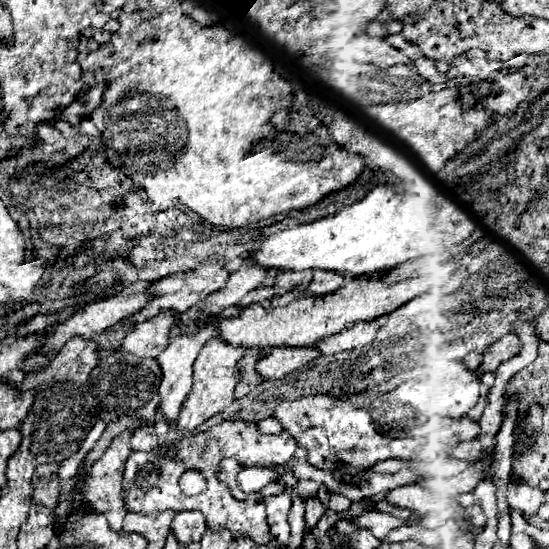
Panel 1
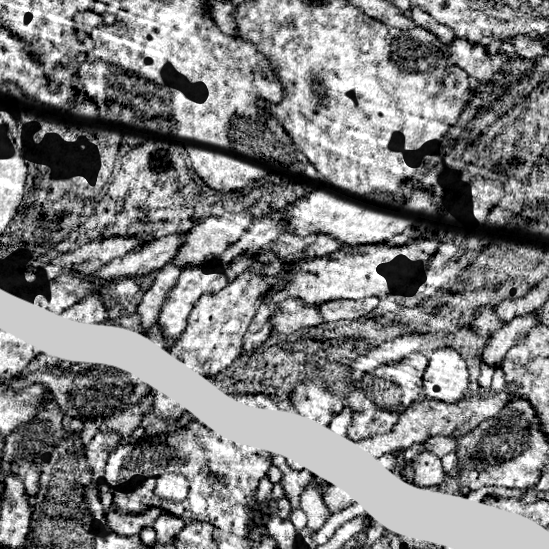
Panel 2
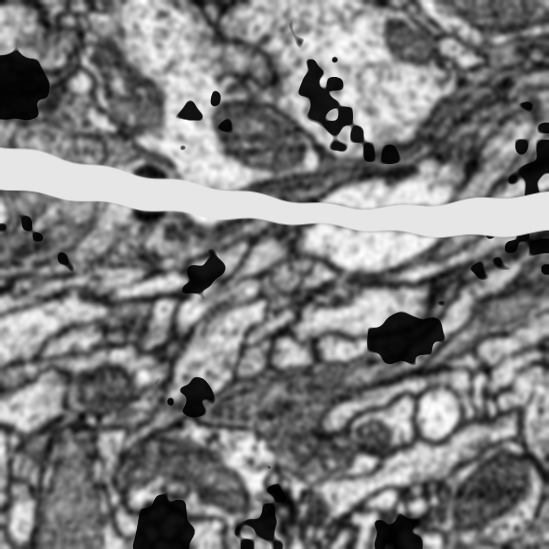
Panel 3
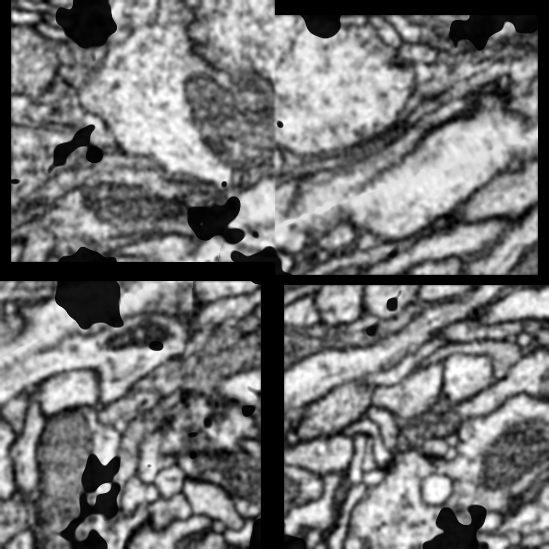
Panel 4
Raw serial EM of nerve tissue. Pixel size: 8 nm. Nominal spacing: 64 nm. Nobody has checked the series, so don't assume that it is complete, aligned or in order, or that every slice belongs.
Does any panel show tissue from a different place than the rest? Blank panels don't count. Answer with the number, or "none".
none

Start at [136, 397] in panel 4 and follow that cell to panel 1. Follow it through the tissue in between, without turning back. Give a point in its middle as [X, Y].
[103, 489]

